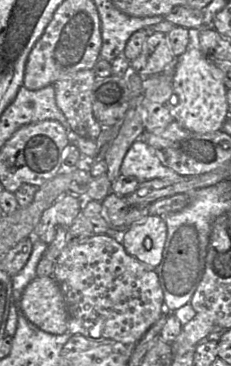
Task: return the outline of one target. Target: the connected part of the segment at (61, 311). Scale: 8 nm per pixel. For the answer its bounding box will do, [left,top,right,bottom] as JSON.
[19,276,68,334]

